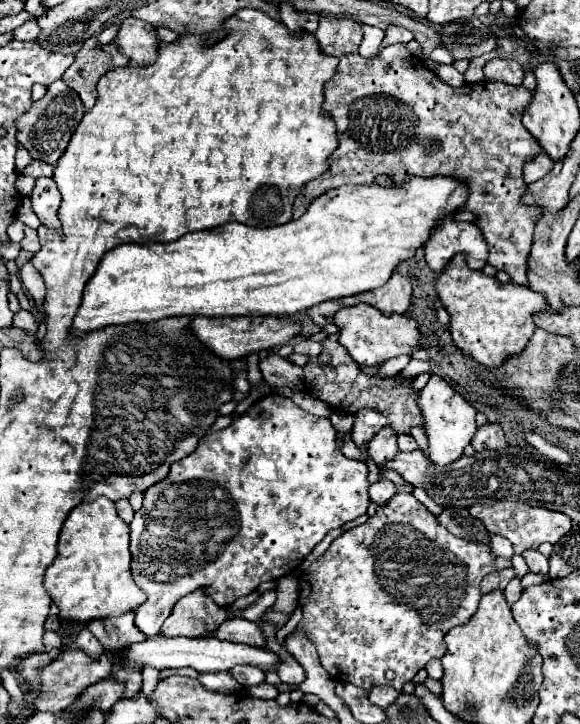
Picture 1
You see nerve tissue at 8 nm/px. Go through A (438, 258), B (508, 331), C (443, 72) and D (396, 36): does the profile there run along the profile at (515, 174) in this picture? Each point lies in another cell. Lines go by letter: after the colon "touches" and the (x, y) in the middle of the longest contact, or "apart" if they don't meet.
A: touches (484, 240)
B: touches (518, 283)
C: touches (445, 82)
D: touches (393, 44)

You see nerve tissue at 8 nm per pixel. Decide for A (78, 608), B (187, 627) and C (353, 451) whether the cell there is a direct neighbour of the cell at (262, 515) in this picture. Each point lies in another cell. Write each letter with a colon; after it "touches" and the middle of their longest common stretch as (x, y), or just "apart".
A: touches (131, 570)
B: touches (186, 595)
C: touches (349, 457)

